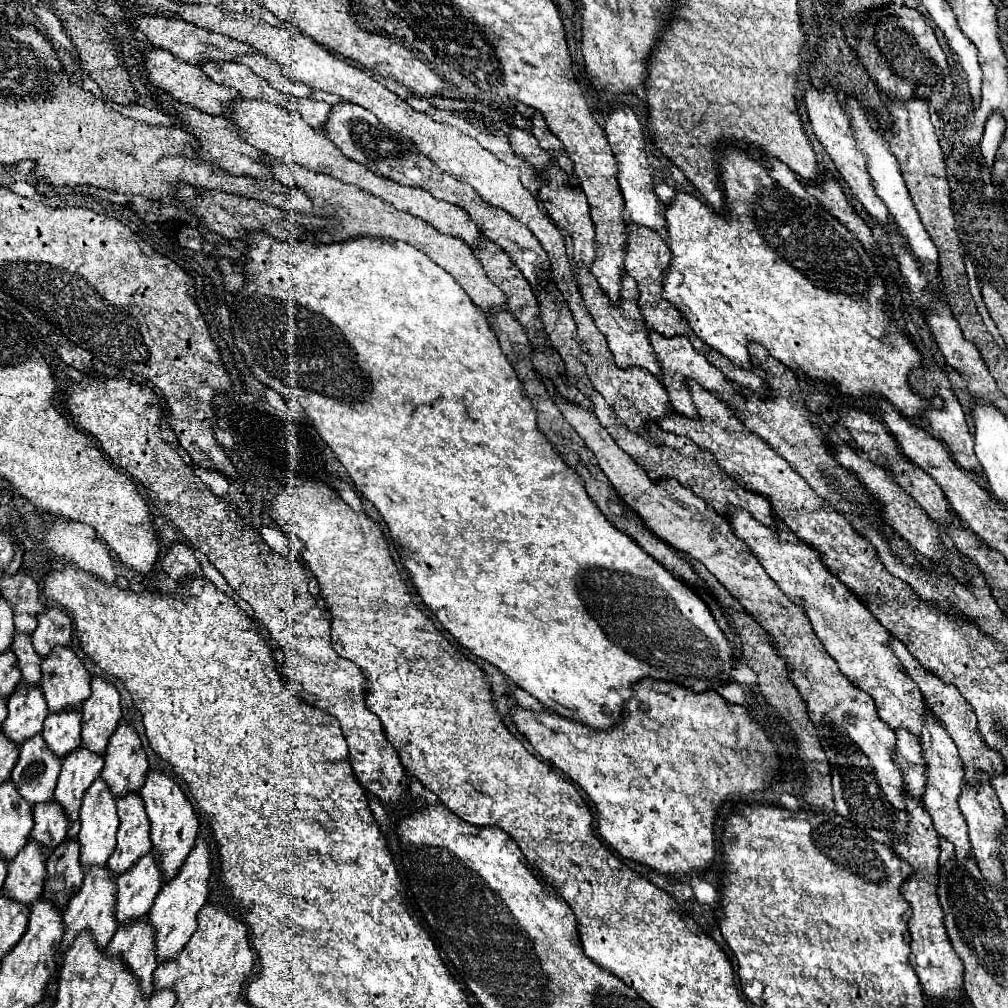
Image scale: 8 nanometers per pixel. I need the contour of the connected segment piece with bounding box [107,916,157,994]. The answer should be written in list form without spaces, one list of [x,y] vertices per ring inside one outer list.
[[[137,918],[131,924],[121,924],[107,944],[109,954],[119,954],[121,960],[133,970],[141,980],[141,988],[151,994],[153,988],[153,970],[157,968],[155,954],[155,928],[149,918]]]

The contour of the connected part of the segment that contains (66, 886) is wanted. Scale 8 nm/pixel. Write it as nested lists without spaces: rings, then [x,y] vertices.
[[[65,838],[47,858],[47,878],[43,896],[55,906],[65,908],[71,896],[79,890],[85,874],[79,862],[81,846],[75,838]]]

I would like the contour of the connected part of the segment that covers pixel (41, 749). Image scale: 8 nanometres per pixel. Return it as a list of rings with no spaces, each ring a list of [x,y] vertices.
[[[35,734],[21,744],[19,760],[11,772],[11,780],[17,784],[19,794],[29,804],[39,804],[53,798],[59,772],[61,760],[47,750],[43,736]]]

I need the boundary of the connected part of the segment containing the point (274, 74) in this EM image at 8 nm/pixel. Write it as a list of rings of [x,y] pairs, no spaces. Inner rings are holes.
[[[249,54],[249,56],[243,56],[237,60],[239,64],[245,64],[249,66],[257,76],[265,78],[273,88],[285,92],[285,94],[293,94],[293,96],[299,96],[299,98],[311,98],[313,96],[313,88],[309,88],[307,84],[299,82],[299,80],[293,80],[293,78],[287,78],[279,66],[275,66],[275,62],[267,62],[267,58],[259,56],[259,54]]]

